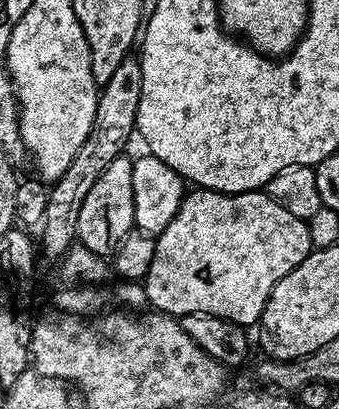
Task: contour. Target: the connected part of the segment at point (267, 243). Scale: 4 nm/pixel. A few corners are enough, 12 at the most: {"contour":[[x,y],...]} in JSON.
{"contour":[[263,191],[184,196],[150,308],[244,327],[313,252]]}

